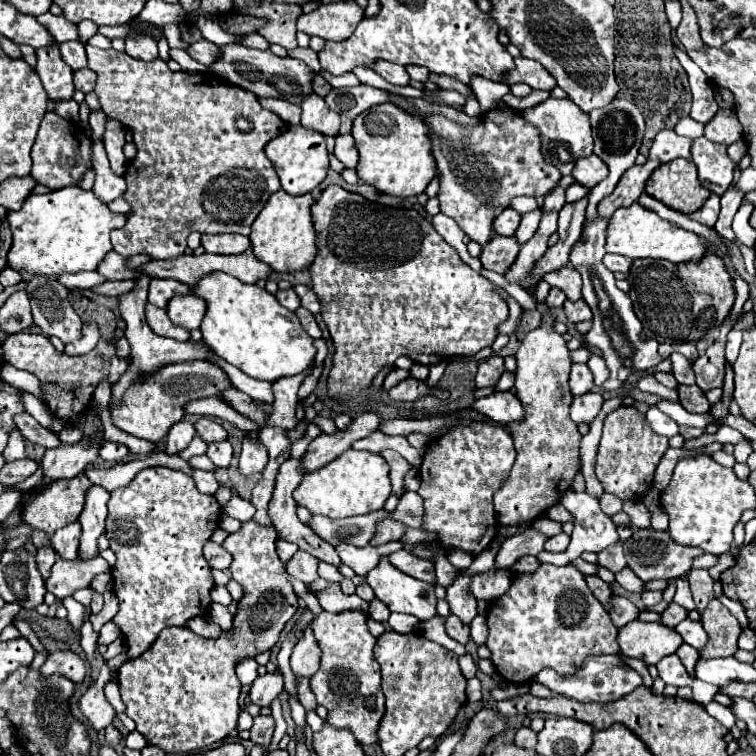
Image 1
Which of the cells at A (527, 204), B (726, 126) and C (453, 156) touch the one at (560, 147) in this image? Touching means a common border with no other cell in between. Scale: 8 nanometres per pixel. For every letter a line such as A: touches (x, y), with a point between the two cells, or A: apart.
A: apart
B: apart
C: touches (540, 143)

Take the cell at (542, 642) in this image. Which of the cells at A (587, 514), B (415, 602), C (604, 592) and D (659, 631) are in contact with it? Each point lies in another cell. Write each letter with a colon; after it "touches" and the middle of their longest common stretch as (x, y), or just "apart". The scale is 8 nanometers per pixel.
A: touches (554, 564)
B: apart
C: touches (594, 594)
D: touches (617, 641)

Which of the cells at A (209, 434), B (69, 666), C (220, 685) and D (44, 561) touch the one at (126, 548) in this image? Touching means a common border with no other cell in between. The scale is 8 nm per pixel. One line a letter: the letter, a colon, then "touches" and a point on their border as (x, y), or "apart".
A: apart
B: apart
C: touches (156, 639)
D: apart

